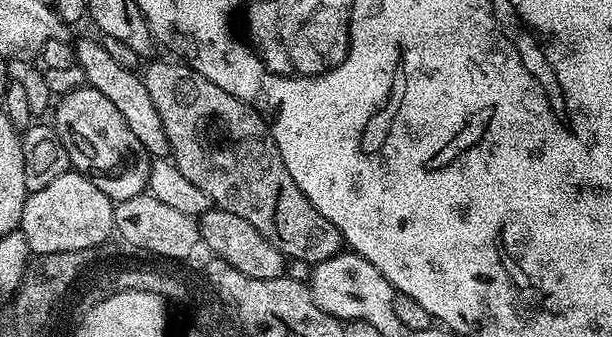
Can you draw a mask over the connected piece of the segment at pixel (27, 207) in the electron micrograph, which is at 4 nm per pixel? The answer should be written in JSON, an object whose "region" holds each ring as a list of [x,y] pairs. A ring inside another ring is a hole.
{"region":[[[69,172],[46,188],[31,191],[22,208],[19,230],[33,255],[50,252],[74,252],[102,245],[113,237],[113,201],[105,196],[85,174]]]}

